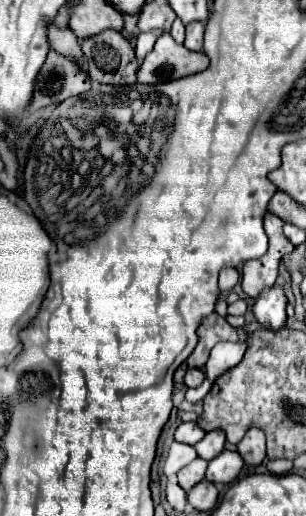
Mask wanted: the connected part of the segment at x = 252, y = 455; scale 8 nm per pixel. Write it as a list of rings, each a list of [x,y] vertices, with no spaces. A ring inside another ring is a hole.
[[[252,427],[238,443],[238,453],[242,455],[244,463],[260,465],[266,457],[266,433],[258,427]]]

